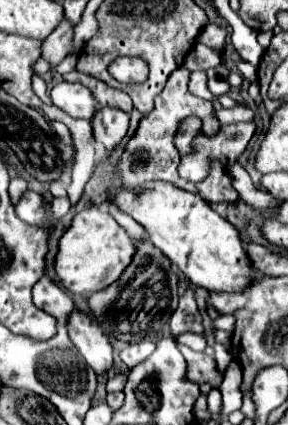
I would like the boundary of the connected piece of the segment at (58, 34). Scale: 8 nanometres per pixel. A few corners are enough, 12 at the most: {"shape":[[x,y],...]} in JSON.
{"shape":[[63,20],[41,46],[55,68],[73,52],[73,24]]}

